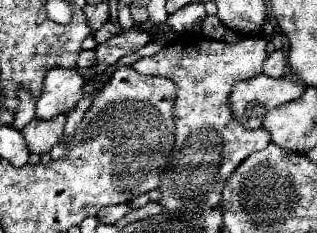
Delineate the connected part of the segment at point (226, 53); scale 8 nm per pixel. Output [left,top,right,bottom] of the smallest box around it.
[132,35,270,213]

